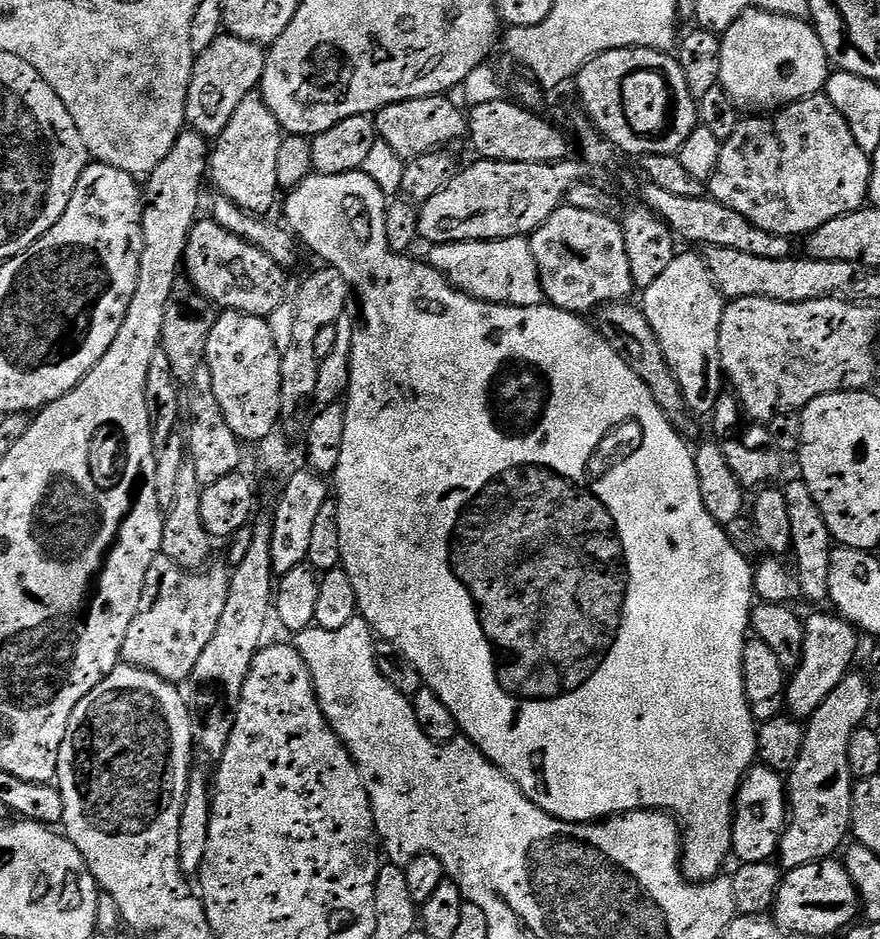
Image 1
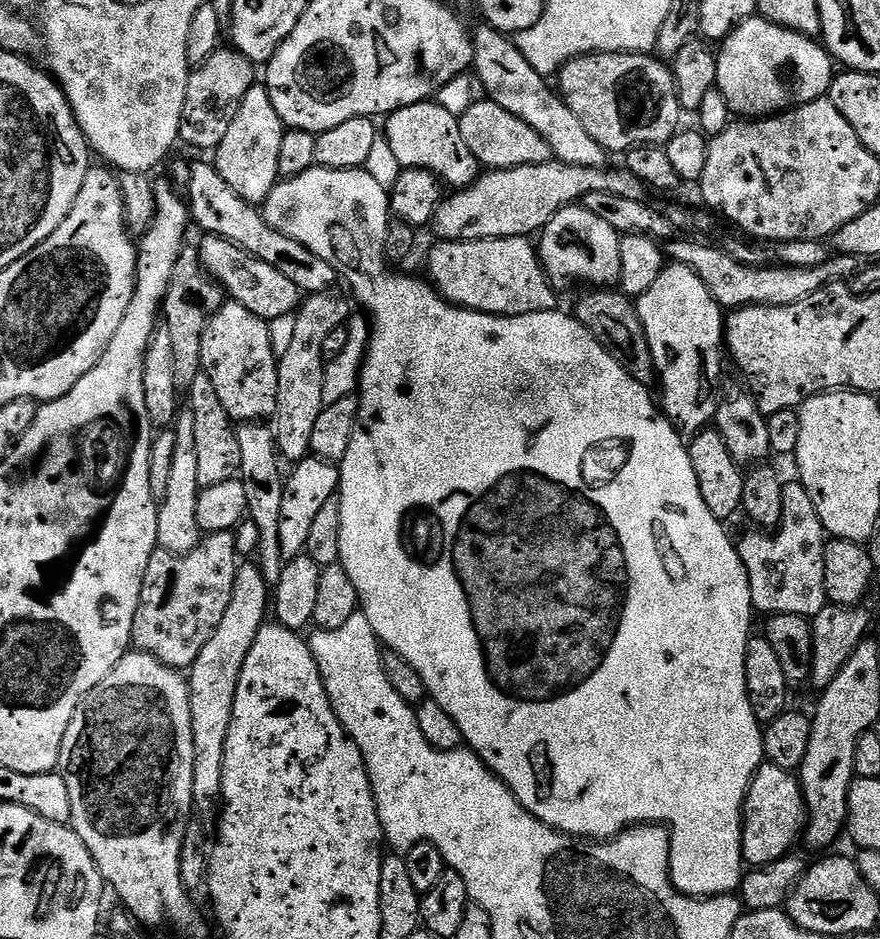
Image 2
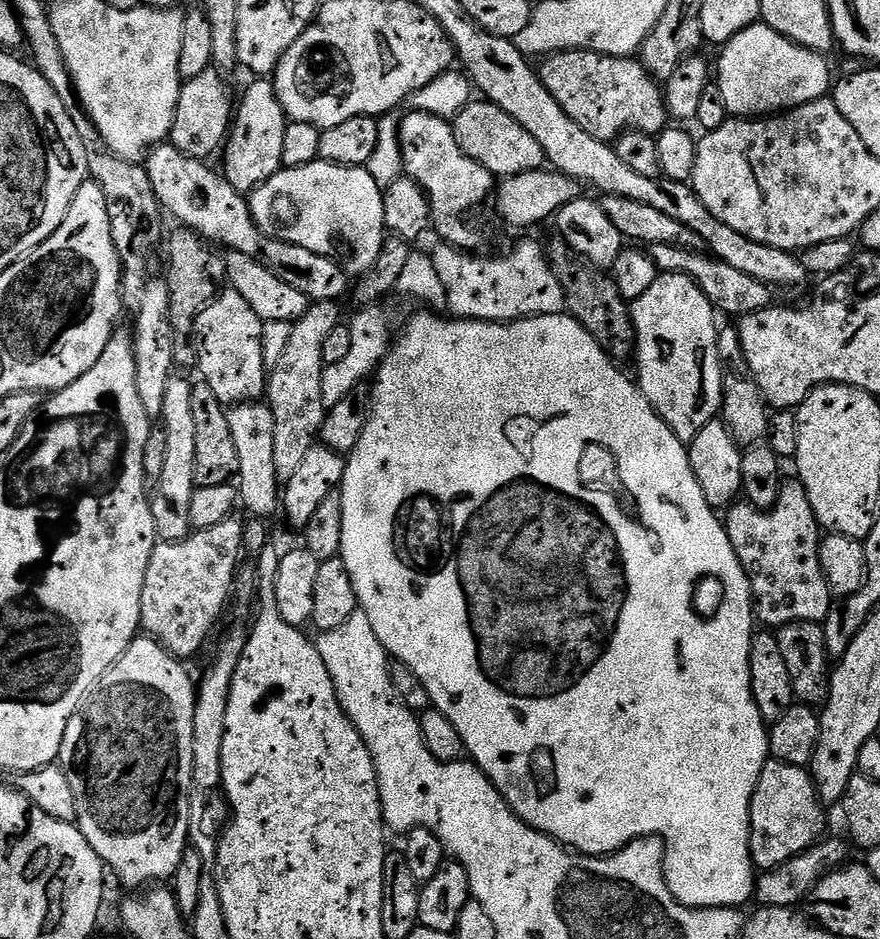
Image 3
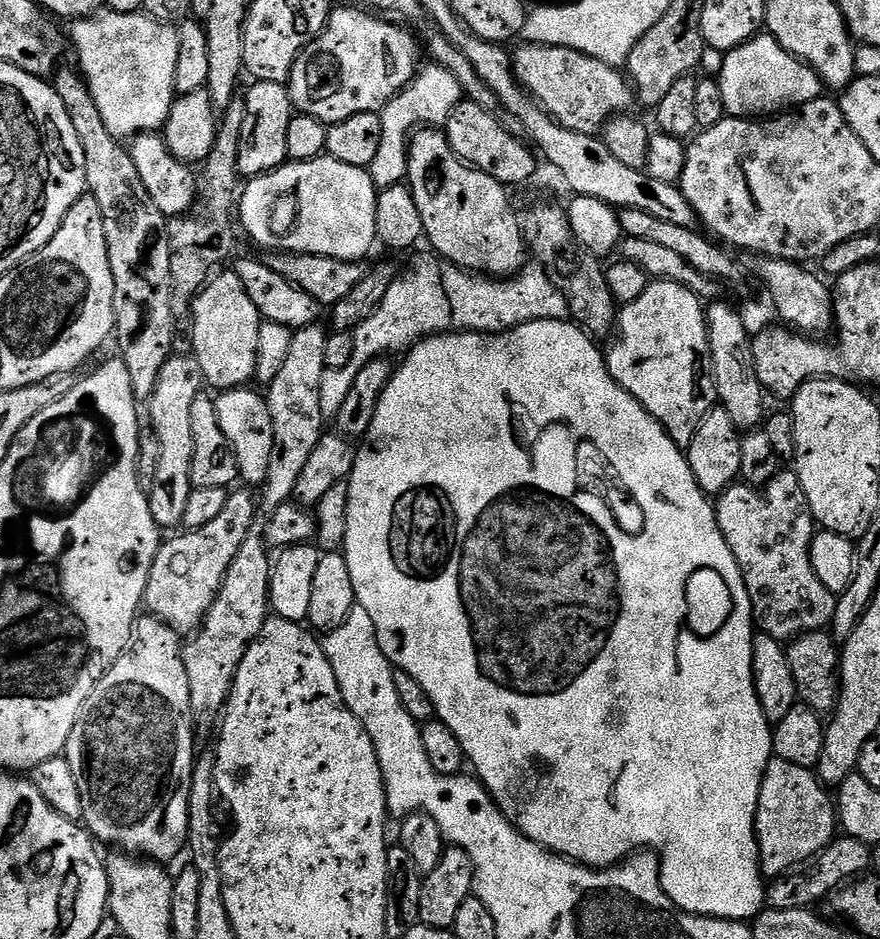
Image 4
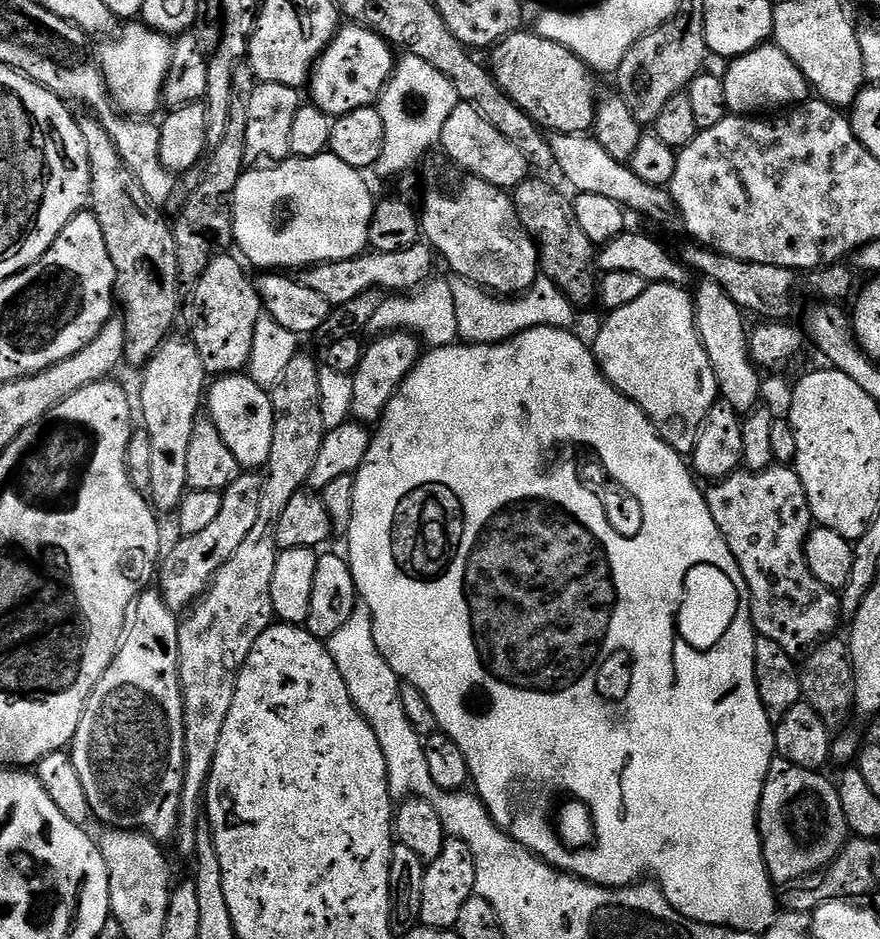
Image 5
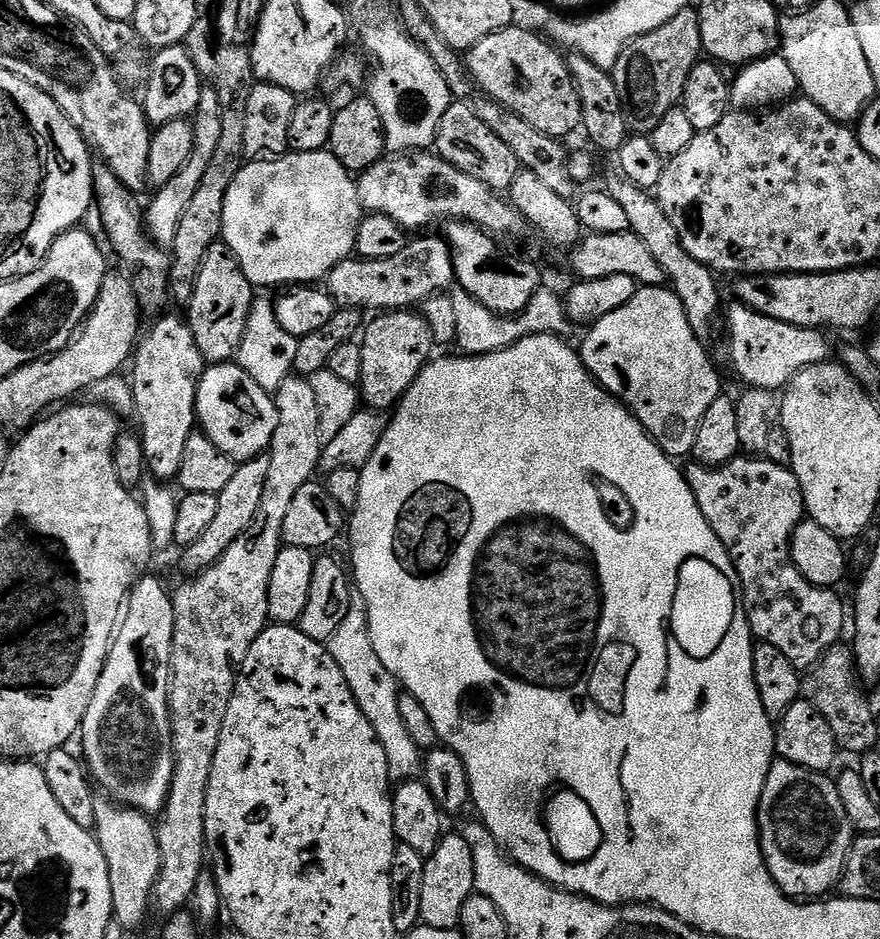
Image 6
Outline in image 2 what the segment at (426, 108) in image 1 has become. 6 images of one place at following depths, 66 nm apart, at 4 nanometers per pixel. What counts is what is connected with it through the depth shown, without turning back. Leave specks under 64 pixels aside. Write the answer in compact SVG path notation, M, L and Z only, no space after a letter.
M435 99L389 112L382 124L382 136L390 142L390 151L398 158L401 169L425 168L435 172L447 187L449 184L449 189L469 188L482 171L482 165L470 154L462 138L460 117L450 114Z

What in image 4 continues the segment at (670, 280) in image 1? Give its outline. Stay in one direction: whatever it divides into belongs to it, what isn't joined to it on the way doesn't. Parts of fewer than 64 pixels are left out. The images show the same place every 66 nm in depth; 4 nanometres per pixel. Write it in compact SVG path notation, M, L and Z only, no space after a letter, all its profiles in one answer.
M652 280L642 298L619 309L615 336L612 349L606 352L608 373L662 425L672 441L687 446L702 418L718 404L705 305L678 282Z

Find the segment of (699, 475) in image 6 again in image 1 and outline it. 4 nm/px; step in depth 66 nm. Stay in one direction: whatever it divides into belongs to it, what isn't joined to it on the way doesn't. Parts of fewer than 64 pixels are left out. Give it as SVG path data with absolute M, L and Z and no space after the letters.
M793 478L789 484L783 485L784 497L790 506L790 530L792 531L791 559L796 559L796 580L784 576L781 580L760 580L754 584L754 592L761 601L770 604L788 604L796 602L801 596L804 600L828 600L828 583L830 582L830 554L834 541L826 522L822 518L822 510L818 510L818 502L814 502L814 494L810 494L810 486L799 478Z

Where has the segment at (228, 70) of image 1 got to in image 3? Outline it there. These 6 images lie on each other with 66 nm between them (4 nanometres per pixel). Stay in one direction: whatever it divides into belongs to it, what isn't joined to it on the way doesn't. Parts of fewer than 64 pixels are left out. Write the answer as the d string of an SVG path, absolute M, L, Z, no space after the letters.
M210 67L198 78L183 81L170 142L184 156L207 161L208 156L225 147L234 119L234 96L232 100L232 92L223 79L227 80L215 67Z

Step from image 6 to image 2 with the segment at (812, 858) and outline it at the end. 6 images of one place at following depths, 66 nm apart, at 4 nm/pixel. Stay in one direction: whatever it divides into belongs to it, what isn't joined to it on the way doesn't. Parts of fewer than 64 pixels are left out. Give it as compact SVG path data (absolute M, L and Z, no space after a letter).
M767 762L761 764L744 799L742 850L745 865L760 868L789 855L793 851L792 843L801 839L805 824L804 792L799 779L793 773L782 770L782 766Z

